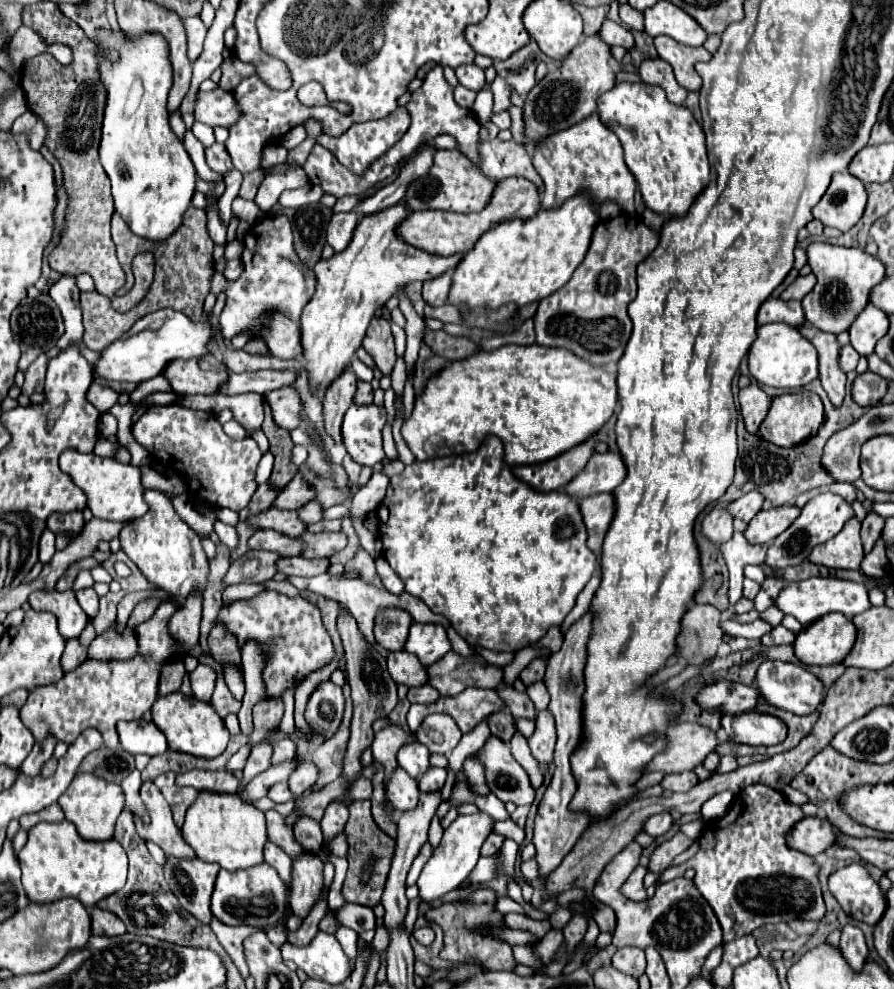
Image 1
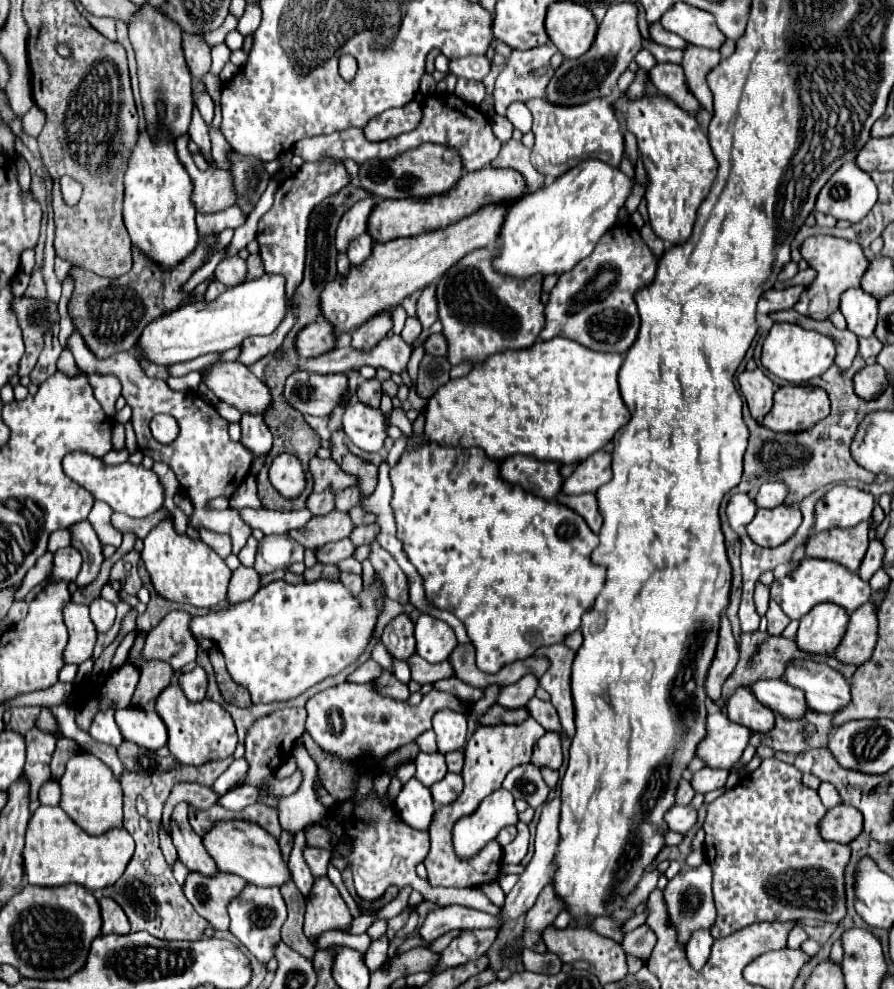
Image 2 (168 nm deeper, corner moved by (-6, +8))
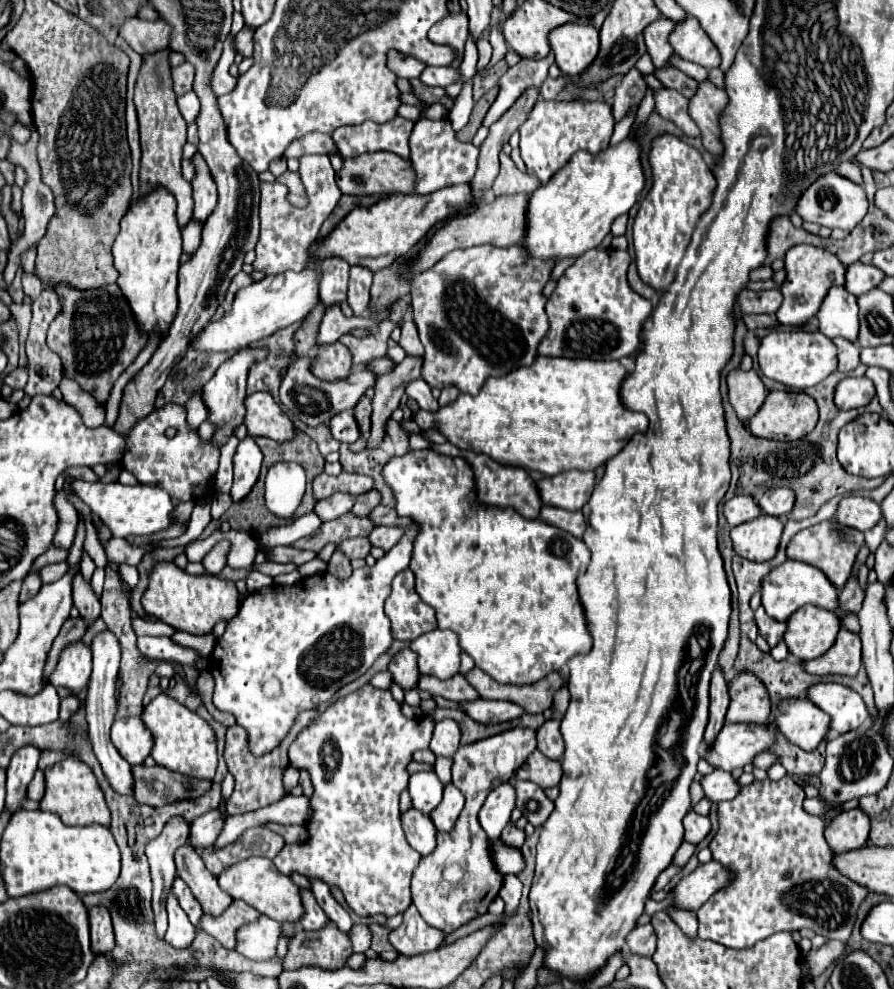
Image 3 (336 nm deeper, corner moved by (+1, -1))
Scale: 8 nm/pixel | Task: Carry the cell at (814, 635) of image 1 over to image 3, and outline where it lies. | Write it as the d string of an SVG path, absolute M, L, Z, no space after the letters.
M803 606L787 620L785 644L789 654L799 660L819 658L833 646L839 626L837 614L829 614L829 610L817 606Z

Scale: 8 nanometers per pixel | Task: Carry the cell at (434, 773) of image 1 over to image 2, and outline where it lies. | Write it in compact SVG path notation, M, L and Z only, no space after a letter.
M448 771L444 775L444 781L436 781L436 785L432 785L430 791L436 803L448 805L462 793L462 775Z

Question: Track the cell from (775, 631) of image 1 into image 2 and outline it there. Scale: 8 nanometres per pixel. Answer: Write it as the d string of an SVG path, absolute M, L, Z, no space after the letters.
M770 601L766 619L768 619L768 633L770 633L770 635L782 635L782 631L784 631L784 629L788 627L788 623L790 623L788 615L782 613L782 609L776 605L776 601Z

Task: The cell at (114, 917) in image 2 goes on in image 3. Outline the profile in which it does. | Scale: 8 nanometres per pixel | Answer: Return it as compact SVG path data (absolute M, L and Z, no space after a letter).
M105 906L89 908L89 926L91 926L93 954L109 954L115 946L109 910Z

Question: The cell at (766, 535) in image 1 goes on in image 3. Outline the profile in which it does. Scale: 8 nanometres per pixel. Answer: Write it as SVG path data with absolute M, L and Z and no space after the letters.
M763 514L757 516L755 520L731 528L729 536L735 554L751 562L765 562L775 556L781 532L783 532L783 522L779 518Z

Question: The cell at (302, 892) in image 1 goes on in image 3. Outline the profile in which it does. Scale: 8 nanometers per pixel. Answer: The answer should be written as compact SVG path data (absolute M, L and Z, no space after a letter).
M329 922L317 932L297 932L291 938L289 952L283 960L285 970L299 970L301 966L317 966L323 970L339 970L353 954L347 934Z

